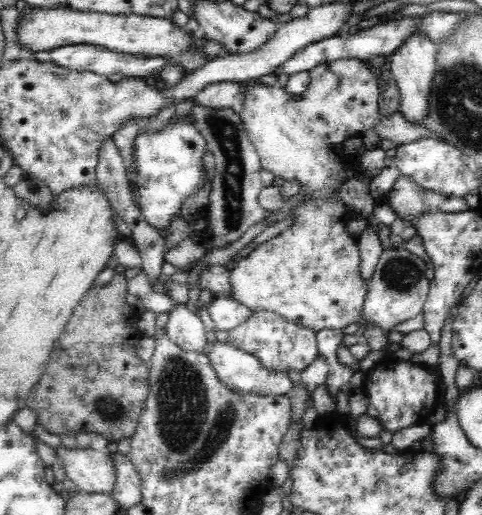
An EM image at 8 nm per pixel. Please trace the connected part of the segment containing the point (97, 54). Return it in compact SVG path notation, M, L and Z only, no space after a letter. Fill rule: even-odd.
M86 44L57 47L48 50L43 57L66 69L88 70L106 77L114 73L124 77L148 77L164 67L164 58L142 58Z

